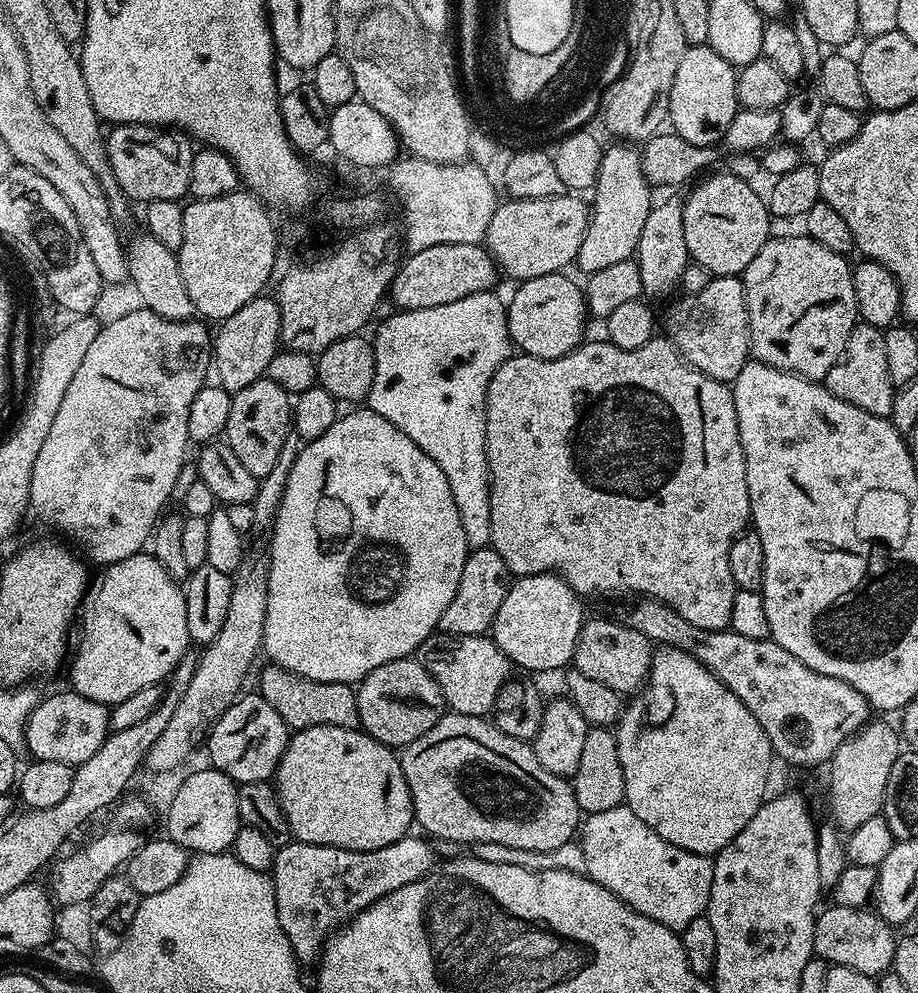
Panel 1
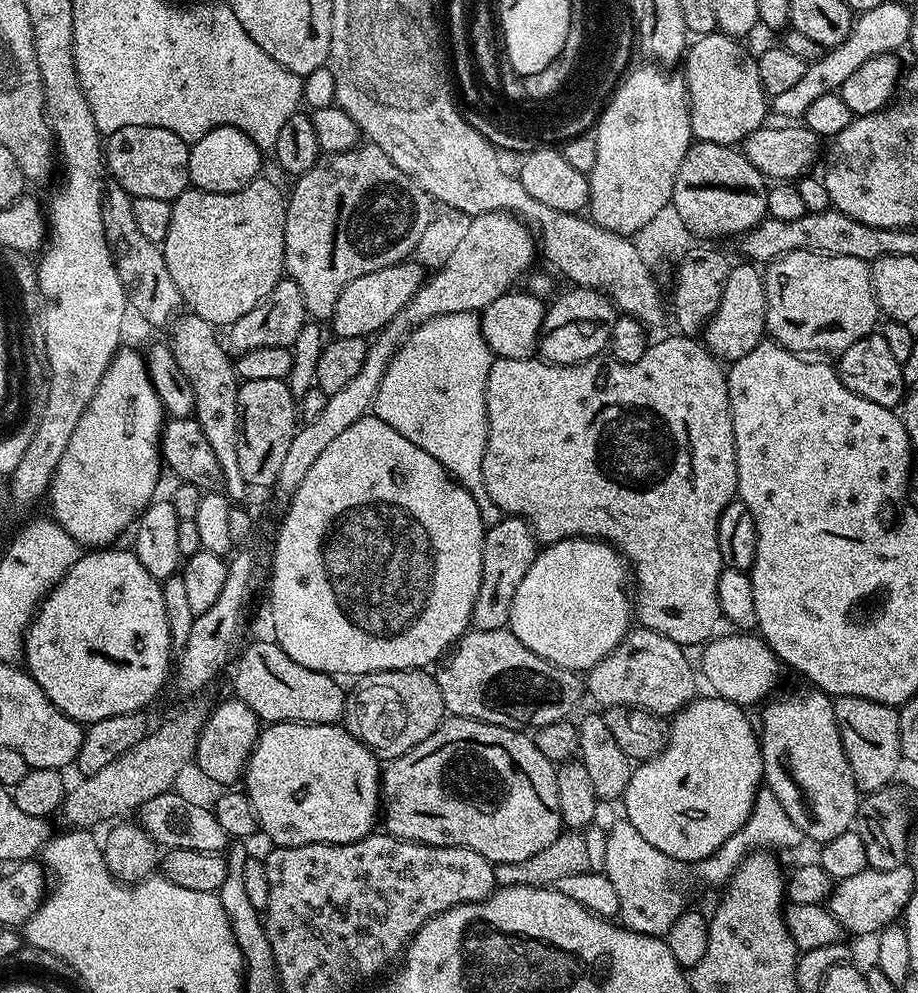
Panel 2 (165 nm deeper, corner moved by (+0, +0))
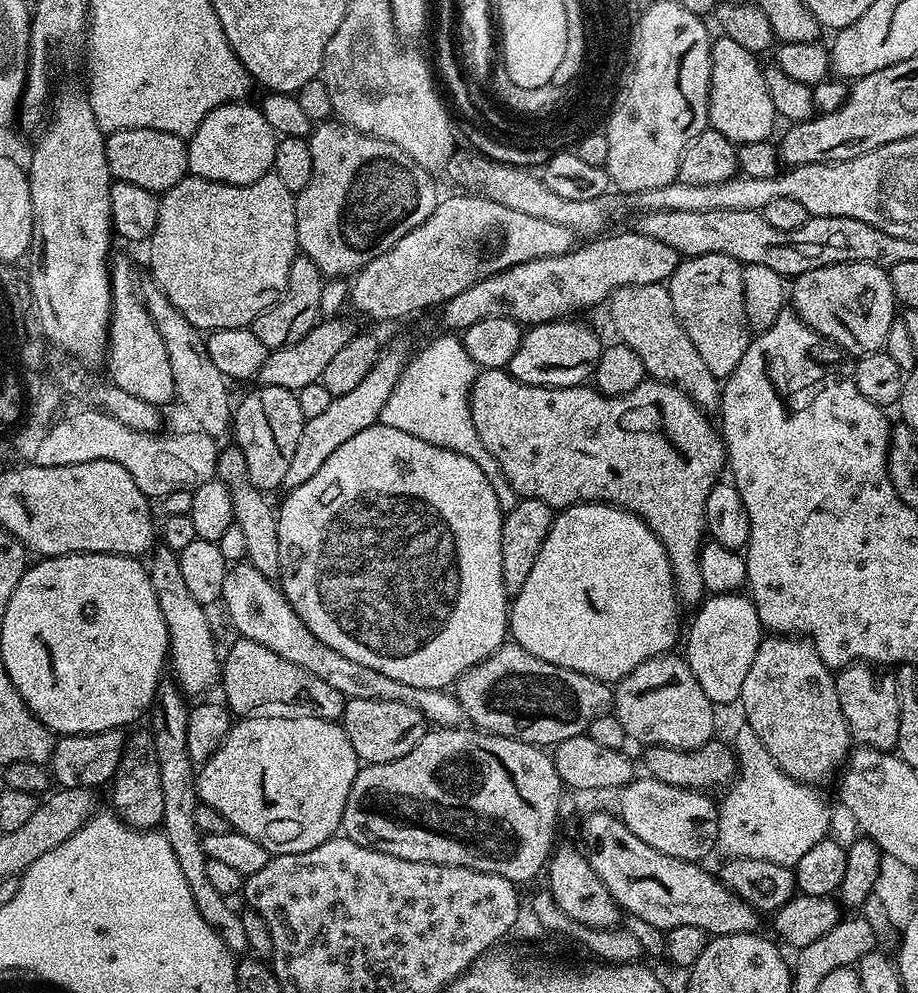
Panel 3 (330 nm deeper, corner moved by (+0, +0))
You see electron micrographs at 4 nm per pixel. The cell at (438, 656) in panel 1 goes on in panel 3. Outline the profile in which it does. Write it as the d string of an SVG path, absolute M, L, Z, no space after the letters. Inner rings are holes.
M505 642L501 644L500 648L491 652L485 660L478 662L473 668L461 674L460 679L457 680L454 685L454 695L456 701L462 706L465 717L467 717L469 721L473 720L471 723L475 725L477 729L483 730L493 736L505 736L511 740L521 740L527 744L535 744L537 746L555 746L566 738L583 736L587 733L590 722L594 722L594 718L609 715L614 708L614 692L607 683L590 678L586 674L578 674L574 670L566 670L562 666L554 666L550 662L546 662L542 658L530 654L521 644L515 642Z

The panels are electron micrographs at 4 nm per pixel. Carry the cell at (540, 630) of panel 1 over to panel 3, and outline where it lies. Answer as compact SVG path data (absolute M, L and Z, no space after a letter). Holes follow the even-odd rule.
M589 502L572 504L569 508L559 509L553 515L552 525L546 534L546 542L542 542L542 550L538 550L538 559L530 569L530 575L522 585L522 590L515 593L514 599L511 601L508 627L511 639L538 658L542 658L554 666L562 666L566 670L586 674L601 682L618 682L626 674L633 672L639 664L649 660L651 656L663 656L675 649L672 647L675 646L676 639L679 636L681 639L682 636L682 630L680 634L680 611L682 611L682 605L676 594L676 583L670 566L670 558L657 536L632 512L625 512L624 509L607 502Z

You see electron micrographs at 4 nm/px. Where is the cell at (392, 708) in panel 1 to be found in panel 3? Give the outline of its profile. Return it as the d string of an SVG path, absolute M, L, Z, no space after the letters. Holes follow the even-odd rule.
M354 698L344 706L342 727L350 738L350 746L354 746L356 759L364 764L385 764L402 758L402 754L410 754L417 742L424 737L426 721L416 709L385 700L370 698Z

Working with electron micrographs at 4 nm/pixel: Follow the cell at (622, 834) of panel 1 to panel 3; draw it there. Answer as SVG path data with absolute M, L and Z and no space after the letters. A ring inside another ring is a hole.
M748 723L735 735L730 747L736 753L738 775L727 793L729 796L725 798L724 804L722 800L718 808L716 848L724 851L723 855L728 858L738 860L758 858L792 868L798 862L798 858L802 858L802 854L809 852L813 846L818 846L818 842L822 842L829 835L828 808L824 805L823 798L816 793L819 791L815 787L798 782L790 778L790 774L783 772L778 762L770 758L770 750L762 746L762 738L754 734Z

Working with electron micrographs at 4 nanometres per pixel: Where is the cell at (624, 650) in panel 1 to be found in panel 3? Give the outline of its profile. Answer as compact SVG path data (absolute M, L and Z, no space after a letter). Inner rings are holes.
M676 655L651 656L615 685L614 715L622 722L629 741L689 752L713 739L714 703L698 684L685 657Z

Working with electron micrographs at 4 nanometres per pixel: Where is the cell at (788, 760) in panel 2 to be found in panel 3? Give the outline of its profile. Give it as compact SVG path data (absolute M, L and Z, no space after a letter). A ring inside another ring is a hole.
M768 634L761 639L754 660L742 684L739 701L745 706L747 723L762 738L762 746L770 750L770 758L790 778L809 786L821 786L843 769L850 755L848 723L838 706L838 690L833 669L824 665L807 639L791 634Z

